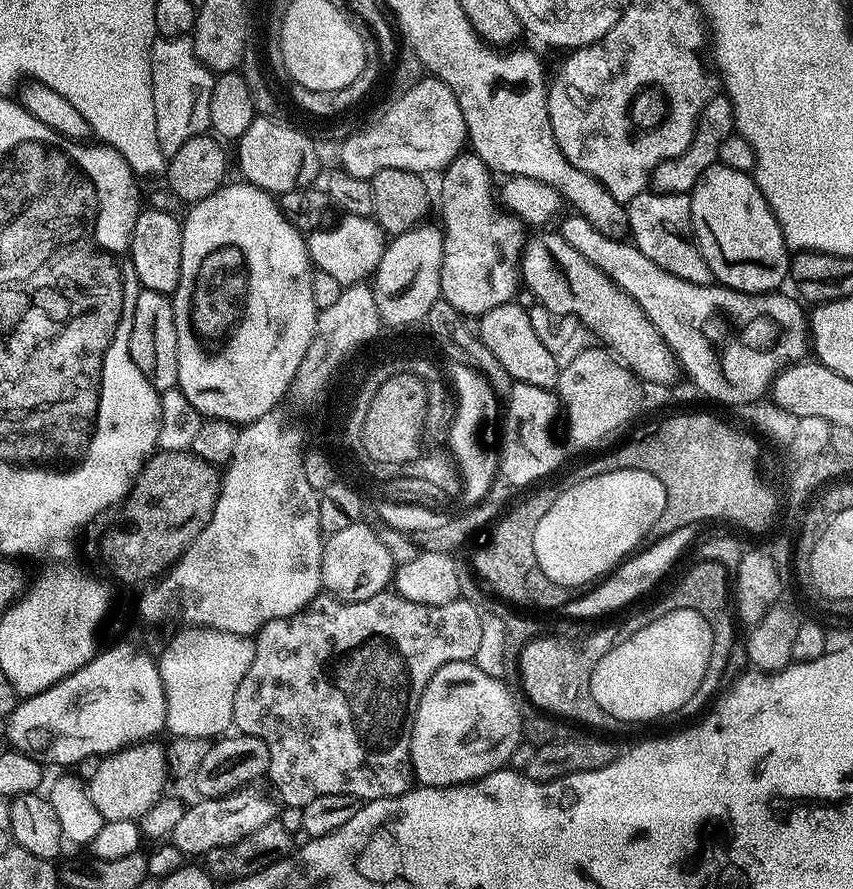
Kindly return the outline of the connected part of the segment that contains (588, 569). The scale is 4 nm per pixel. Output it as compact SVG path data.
M646 470L603 472L564 488L534 530L538 566L542 566L542 574L550 582L583 589L609 575L621 561L633 555L641 547L640 539L655 529L662 510L666 510L666 486Z

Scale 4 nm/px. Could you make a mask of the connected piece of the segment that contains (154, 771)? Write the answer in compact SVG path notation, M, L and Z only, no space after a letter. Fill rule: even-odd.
M145 742L143 744L133 744L130 748L121 748L119 752L112 752L99 761L100 764L92 772L92 777L86 780L86 787L90 794L90 802L98 806L98 814L102 814L105 820L135 820L140 817L158 802L161 796L165 795L164 783L170 780L168 770L168 758L163 747L160 748L156 742Z

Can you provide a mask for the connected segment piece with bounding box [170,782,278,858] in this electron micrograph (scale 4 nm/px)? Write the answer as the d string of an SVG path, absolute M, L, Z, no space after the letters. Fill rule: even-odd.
M260 782L231 792L229 796L200 798L197 801L197 804L189 803L185 807L181 821L174 826L170 837L171 844L178 846L178 850L182 850L188 858L203 858L210 850L228 848L278 816L277 797Z

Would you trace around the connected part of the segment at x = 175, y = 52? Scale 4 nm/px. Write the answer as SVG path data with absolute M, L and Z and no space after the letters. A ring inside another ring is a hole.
M165 36L152 41L152 51L148 53L152 63L152 93L154 94L154 122L158 126L158 146L162 146L165 157L170 158L190 138L203 136L212 127L210 122L210 94L214 90L214 73L196 56L196 51L188 36Z

